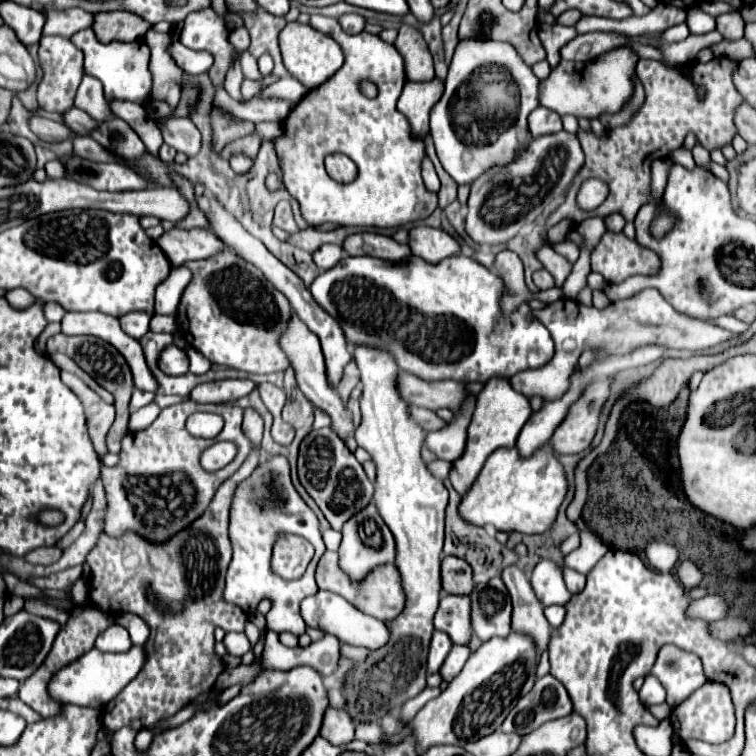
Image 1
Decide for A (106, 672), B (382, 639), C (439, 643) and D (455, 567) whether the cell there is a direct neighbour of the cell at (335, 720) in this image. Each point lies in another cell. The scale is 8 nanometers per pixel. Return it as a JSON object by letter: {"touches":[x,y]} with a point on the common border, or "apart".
{"A":"apart","B":"apart","C":"apart","D":"apart"}

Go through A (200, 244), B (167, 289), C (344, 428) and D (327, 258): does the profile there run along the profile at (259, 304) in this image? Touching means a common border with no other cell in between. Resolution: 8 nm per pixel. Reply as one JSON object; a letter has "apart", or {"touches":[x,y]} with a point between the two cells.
{"A":{"touches":[207,258]},"B":{"touches":[185,288]},"C":{"touches":[281,338]},"D":"apart"}

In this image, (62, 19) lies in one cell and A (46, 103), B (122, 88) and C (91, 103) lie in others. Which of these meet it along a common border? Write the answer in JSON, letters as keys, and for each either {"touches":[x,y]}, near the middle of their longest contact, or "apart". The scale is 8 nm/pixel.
{"A":{"touches":[57,35]},"B":{"touches":[80,30]},"C":"apart"}

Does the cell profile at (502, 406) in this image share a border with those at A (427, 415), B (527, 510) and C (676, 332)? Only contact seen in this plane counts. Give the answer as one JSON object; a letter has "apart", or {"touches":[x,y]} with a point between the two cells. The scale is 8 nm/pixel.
{"A":"apart","B":{"touches":[483,466]},"C":{"touches":[517,390]}}

